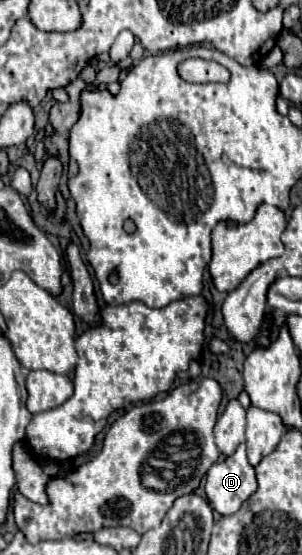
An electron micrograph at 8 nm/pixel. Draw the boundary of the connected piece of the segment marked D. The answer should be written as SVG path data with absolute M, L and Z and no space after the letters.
M239 444L237 450L213 464L205 476L207 480L207 500L213 510L227 516L235 514L241 504L257 490L255 468L247 460L245 444Z

